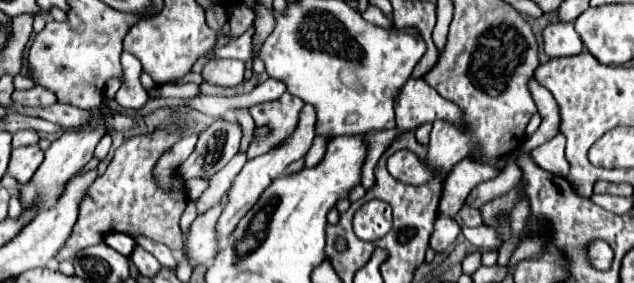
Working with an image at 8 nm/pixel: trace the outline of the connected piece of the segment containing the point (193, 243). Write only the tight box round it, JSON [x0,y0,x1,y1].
[186,205,224,263]

